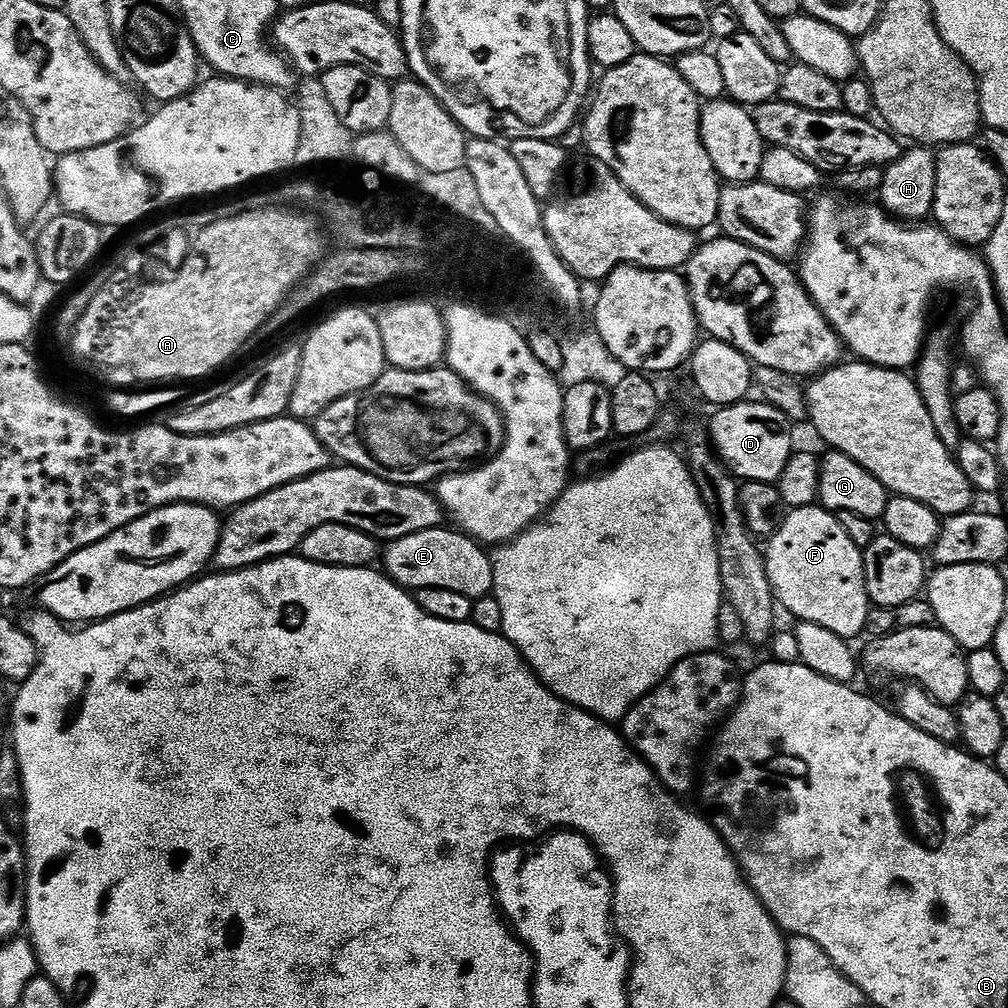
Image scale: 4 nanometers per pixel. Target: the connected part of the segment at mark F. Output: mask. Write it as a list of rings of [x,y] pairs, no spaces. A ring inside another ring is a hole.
[[[823,506],[791,509],[767,544],[766,570],[772,594],[783,611],[785,608],[790,615],[797,616],[797,621],[826,626],[826,630],[834,630],[834,634],[845,638],[853,638],[867,629],[870,601],[866,590],[864,553],[840,525],[837,513],[829,512]]]

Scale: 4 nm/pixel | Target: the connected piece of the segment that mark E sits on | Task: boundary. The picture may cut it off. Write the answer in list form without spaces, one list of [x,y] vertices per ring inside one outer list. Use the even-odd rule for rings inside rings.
[[[448,526],[418,530],[418,534],[406,534],[406,538],[389,540],[383,545],[382,560],[383,556],[383,571],[389,580],[396,581],[401,588],[454,590],[457,594],[466,594],[466,598],[473,602],[480,602],[484,595],[492,592],[494,570],[485,545]]]

